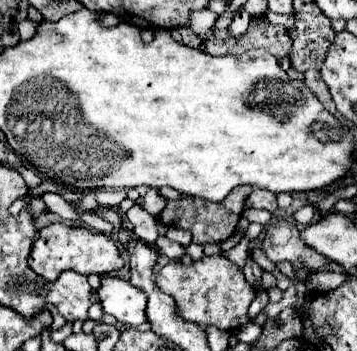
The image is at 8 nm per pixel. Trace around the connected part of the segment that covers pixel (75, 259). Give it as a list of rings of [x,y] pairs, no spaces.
[[[51,224],[51,226],[39,230],[39,236],[33,242],[33,248],[29,254],[29,266],[33,272],[37,272],[45,280],[53,282],[65,270],[75,270],[85,276],[89,276],[89,274],[103,276],[103,274],[115,272],[115,270],[123,268],[123,258],[119,256],[115,242],[103,232],[67,226],[67,224]]]

